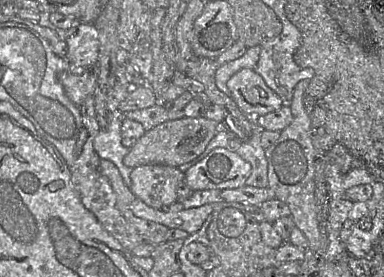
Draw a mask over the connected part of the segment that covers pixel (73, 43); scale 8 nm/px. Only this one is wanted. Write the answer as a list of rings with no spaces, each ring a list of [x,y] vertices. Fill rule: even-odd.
[[[76,22],[65,32],[66,60],[73,69],[96,69],[99,57],[98,30],[93,23]]]

